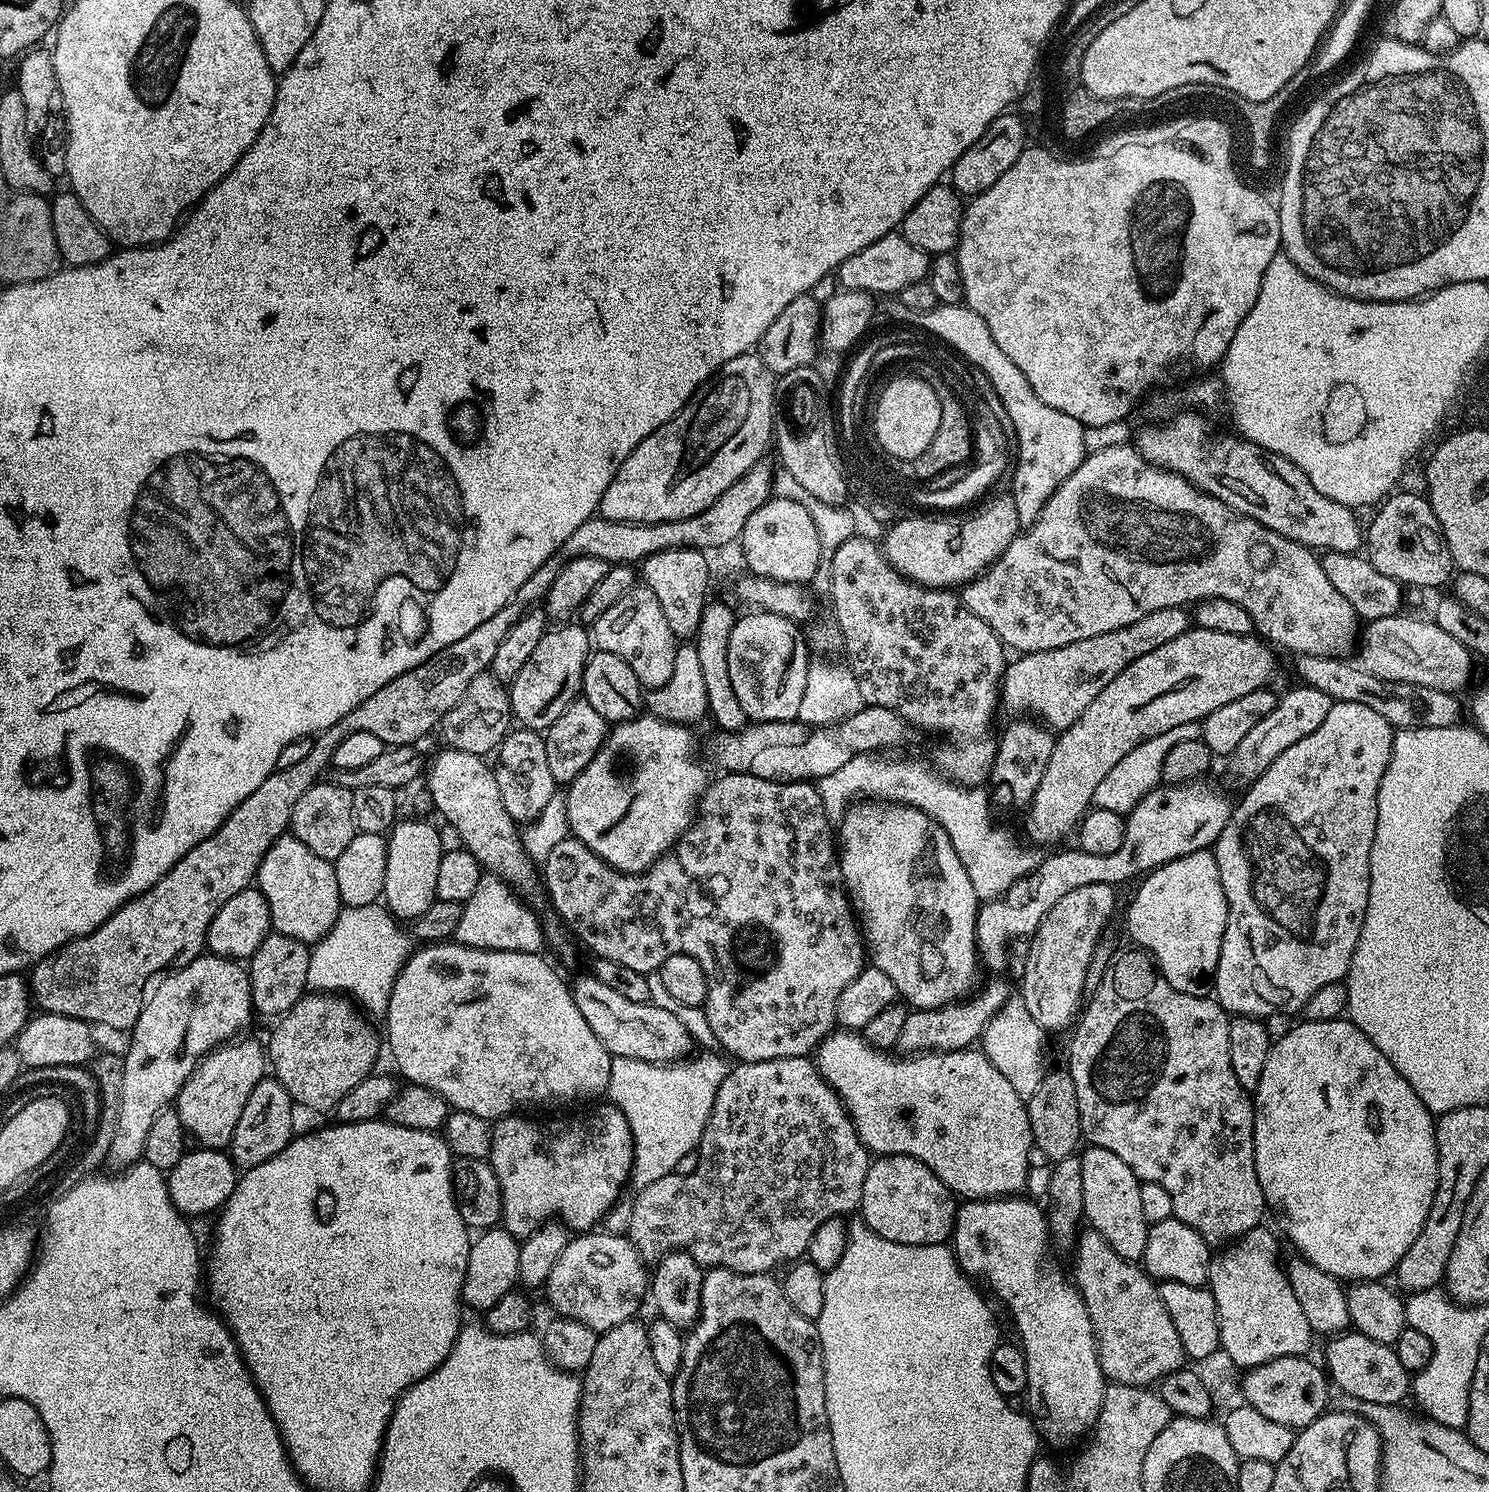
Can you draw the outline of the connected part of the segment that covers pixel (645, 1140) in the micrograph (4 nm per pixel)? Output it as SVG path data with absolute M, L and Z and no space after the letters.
M712 1052L695 1056L670 1064L651 1064L625 1056L612 1058L606 1096L618 1110L622 1110L622 1114L626 1114L630 1126L634 1142L630 1177L633 1189L645 1188L650 1182L658 1182L658 1178L673 1175L677 1161L700 1147L714 1098L730 1064L723 1055L715 1056Z

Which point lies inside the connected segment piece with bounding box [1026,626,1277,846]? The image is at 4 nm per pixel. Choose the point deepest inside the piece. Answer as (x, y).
(1186, 680)

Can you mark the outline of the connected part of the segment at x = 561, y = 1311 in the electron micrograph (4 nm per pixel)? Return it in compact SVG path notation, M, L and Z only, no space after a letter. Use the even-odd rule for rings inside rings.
M589 1230L573 1235L569 1239L562 1254L558 1254L558 1262L554 1262L554 1270L550 1270L548 1279L544 1281L542 1292L548 1295L548 1300L556 1311L553 1313L566 1320L577 1320L579 1324L590 1326L590 1330L599 1334L633 1319L637 1315L640 1303L646 1300L649 1288L650 1276L646 1271L645 1261L640 1259L638 1250L627 1235L607 1230Z

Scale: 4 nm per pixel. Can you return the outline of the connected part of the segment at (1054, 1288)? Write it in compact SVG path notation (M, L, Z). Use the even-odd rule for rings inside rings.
M1023 1195L1002 1196L995 1200L969 1200L961 1203L956 1210L956 1223L952 1225L952 1234L950 1237L950 1247L956 1254L956 1261L960 1263L962 1269L969 1277L984 1276L984 1280L988 1283L988 1288L992 1292L996 1292L996 1296L1002 1303L1008 1307L1008 1312L1012 1315L1012 1320L1016 1323L1016 1332L1018 1343L1024 1349L1024 1357L1026 1358L1026 1378L1028 1379L1028 1387L1026 1389L1026 1397L1028 1396L1028 1408L1026 1412L1036 1425L1036 1431L1043 1443L1053 1444L1056 1448L1068 1448L1075 1440L1083 1441L1089 1435L1091 1429L1096 1426L1096 1419L1102 1410L1102 1402L1104 1401L1104 1390L1106 1381L1104 1379L1104 1371L1100 1365L1100 1359L1096 1353L1096 1335L1092 1329L1090 1322L1090 1314L1084 1305L1084 1299L1080 1297L1080 1289L1075 1283L1070 1282L1064 1277L1064 1272L1058 1265L1052 1261L1052 1256L1048 1253L1048 1244L1050 1245L1050 1237L1048 1234L1048 1218L1043 1207L1039 1208L1032 1200L1023 1200Z

